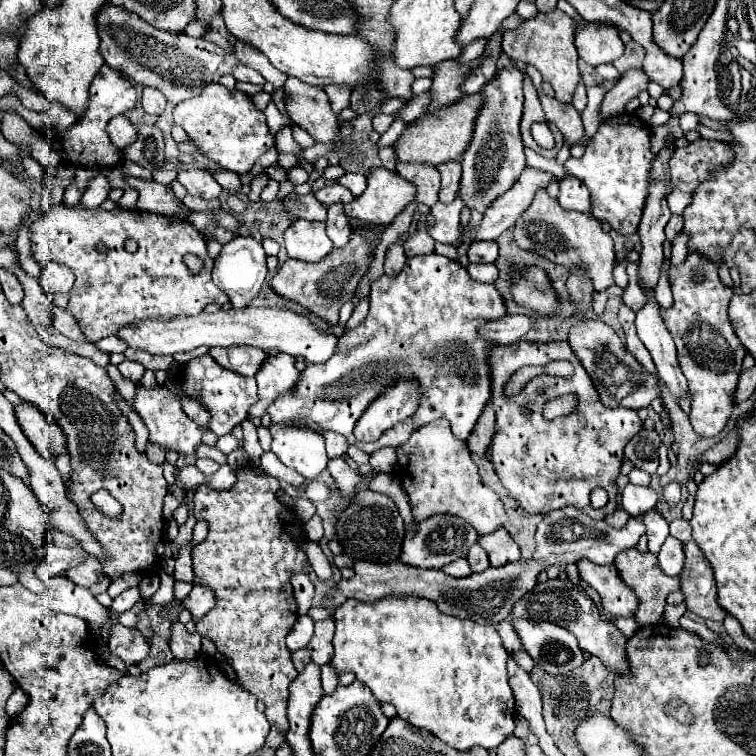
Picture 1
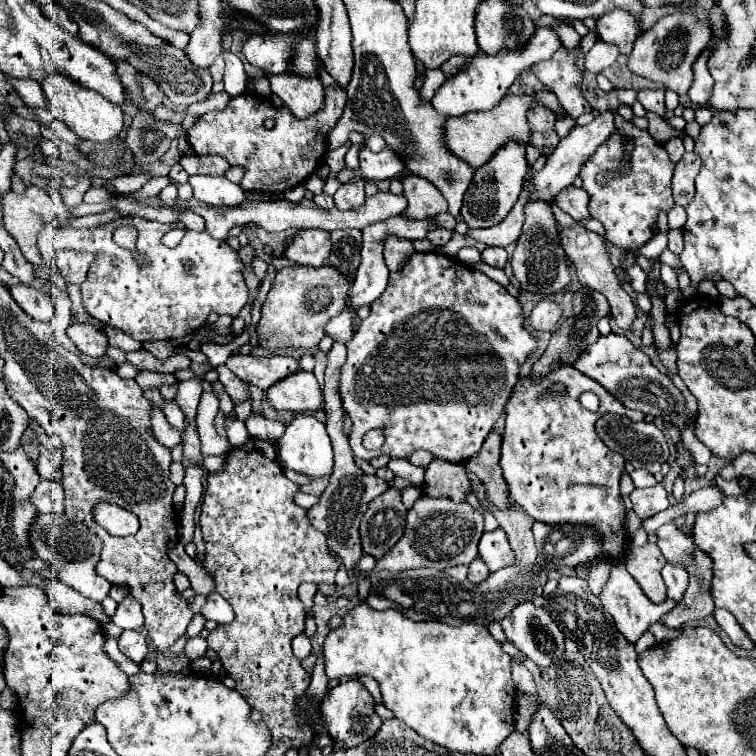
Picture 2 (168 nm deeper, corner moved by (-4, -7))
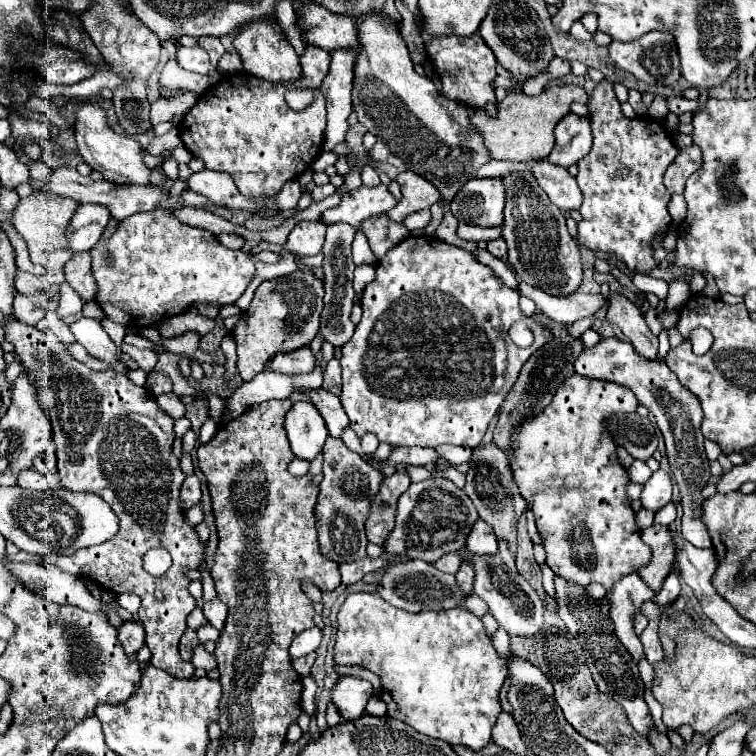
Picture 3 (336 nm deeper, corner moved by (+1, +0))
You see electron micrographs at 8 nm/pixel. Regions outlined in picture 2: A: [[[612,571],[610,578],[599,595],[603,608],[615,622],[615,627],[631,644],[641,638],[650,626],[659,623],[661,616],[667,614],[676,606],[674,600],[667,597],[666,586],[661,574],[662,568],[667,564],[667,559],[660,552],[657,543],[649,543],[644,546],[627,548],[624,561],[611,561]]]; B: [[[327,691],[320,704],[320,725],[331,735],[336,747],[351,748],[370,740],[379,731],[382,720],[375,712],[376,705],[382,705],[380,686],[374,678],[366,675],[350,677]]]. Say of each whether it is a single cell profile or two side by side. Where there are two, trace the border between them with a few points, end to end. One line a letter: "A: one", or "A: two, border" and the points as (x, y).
A: two, border (624, 561), (626, 571), (652, 601), (660, 602), (668, 599)
B: two, border (357, 678), (367, 691), (376, 704)

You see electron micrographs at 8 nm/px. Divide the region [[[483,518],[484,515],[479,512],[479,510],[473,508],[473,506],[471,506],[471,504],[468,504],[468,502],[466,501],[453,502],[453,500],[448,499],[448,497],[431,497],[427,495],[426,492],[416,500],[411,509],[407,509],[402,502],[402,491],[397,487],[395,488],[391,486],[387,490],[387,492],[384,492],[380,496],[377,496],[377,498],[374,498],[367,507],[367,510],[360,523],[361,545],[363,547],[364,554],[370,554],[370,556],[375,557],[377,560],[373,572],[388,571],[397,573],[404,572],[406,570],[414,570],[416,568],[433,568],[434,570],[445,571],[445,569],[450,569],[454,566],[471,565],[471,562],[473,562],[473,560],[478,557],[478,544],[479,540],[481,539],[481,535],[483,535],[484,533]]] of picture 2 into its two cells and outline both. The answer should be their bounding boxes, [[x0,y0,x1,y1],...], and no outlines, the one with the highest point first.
[[360,486,408,560],[373,494,484,572]]

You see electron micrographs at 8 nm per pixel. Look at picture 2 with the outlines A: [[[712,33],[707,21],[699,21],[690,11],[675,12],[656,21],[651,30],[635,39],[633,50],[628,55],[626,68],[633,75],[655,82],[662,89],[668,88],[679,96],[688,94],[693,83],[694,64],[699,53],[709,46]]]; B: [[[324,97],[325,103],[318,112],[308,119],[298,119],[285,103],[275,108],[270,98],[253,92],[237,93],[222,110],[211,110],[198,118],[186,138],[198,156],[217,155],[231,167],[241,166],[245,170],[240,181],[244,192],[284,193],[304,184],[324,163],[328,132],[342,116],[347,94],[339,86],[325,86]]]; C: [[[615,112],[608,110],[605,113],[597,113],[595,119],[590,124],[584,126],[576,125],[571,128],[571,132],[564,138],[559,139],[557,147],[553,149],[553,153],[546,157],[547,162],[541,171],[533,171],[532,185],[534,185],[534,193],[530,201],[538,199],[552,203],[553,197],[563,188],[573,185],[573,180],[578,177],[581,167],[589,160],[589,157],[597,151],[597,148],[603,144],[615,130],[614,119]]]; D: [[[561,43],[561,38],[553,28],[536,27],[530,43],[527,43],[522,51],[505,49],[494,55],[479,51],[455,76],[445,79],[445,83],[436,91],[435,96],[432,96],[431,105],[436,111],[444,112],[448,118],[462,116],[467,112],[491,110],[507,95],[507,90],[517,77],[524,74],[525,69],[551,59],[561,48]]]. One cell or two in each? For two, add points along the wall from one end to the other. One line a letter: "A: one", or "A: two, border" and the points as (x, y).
A: one
B: one
C: one
D: one

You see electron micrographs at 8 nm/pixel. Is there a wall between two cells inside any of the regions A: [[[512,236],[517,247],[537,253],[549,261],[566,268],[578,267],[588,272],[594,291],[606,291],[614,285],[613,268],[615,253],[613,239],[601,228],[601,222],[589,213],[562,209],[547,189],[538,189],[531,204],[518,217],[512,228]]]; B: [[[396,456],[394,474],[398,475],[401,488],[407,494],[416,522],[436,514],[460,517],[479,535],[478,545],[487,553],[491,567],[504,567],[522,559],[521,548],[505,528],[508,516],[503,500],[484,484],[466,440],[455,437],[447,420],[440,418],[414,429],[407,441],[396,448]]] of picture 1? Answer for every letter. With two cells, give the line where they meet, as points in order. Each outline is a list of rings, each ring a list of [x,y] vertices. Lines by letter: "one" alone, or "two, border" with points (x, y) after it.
A: one
B: two, border (504, 528), (501, 527), (491, 533), (479, 536)

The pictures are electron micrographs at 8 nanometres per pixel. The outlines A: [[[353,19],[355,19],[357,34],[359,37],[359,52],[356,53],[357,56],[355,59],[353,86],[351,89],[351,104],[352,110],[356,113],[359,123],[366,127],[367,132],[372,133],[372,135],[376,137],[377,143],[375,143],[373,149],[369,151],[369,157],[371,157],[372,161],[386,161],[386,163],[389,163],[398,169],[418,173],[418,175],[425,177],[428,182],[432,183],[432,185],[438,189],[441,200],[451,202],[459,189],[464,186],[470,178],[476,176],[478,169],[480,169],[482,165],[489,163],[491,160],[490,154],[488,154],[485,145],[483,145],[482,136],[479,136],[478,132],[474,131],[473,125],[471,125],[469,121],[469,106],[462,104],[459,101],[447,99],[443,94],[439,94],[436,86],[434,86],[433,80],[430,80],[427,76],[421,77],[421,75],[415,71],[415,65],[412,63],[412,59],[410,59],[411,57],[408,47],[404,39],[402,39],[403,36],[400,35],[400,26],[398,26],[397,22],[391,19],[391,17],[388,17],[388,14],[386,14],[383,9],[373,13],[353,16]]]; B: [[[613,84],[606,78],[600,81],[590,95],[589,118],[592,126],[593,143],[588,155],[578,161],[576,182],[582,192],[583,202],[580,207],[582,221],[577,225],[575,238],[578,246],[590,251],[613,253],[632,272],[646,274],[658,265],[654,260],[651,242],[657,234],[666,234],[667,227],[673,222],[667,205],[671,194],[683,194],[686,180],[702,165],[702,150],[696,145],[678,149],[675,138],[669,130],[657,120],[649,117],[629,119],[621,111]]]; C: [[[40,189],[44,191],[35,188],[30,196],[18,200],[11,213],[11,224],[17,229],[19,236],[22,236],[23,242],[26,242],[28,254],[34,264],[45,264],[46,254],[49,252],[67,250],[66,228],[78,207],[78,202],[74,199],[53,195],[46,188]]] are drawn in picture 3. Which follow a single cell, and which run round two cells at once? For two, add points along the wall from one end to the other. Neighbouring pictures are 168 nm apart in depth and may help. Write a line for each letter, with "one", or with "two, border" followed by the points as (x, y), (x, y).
A: one
B: two, border (679, 149), (665, 169), (662, 177), (664, 186), (671, 193)
C: one

